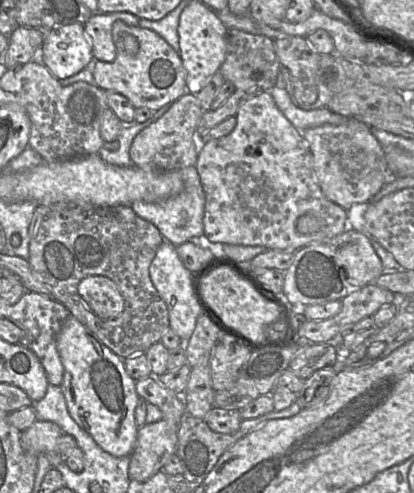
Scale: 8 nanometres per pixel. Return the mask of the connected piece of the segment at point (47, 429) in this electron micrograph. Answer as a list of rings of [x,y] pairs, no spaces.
[[[36,419],[21,432],[21,445],[31,455],[46,454],[55,450],[57,440],[62,434],[64,433],[56,423]]]

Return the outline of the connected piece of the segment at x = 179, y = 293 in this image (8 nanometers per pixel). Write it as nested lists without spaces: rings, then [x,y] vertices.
[[[164,241],[149,266],[149,276],[159,297],[167,305],[169,329],[181,339],[181,344],[185,345],[195,329],[198,317],[207,310],[196,290],[194,271],[190,272],[185,268],[176,252],[176,246]]]

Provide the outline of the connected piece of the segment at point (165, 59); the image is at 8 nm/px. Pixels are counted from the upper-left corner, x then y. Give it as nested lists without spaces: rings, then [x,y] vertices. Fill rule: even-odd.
[[[116,21],[112,27],[112,38],[116,47],[115,59],[110,62],[96,62],[92,59],[86,66],[92,71],[94,85],[105,91],[113,90],[124,95],[134,108],[146,107],[153,111],[159,110],[168,103],[173,103],[188,93],[187,72],[180,54],[159,34],[146,28],[128,26],[122,21]],[[128,34],[136,37],[139,42],[136,55],[130,55],[125,50],[124,38]]]

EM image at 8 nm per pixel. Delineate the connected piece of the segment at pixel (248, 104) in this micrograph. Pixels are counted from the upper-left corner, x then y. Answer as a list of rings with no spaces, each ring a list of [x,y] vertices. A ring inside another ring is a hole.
[[[263,92],[259,95],[247,99],[240,104],[235,117],[237,123],[233,131],[226,136],[218,139],[212,139],[206,142],[202,149],[199,151],[196,163],[194,165],[205,194],[203,217],[204,236],[206,236],[207,239],[213,243],[225,243],[245,246],[263,246],[267,250],[278,249],[297,251],[300,248],[308,245],[320,244],[324,241],[329,241],[335,238],[337,235],[343,233],[345,231],[345,223],[347,220],[347,210],[340,205],[330,201],[323,194],[321,187],[319,186],[317,176],[313,169],[312,156],[309,152],[308,145],[303,138],[303,132],[296,128],[286,118],[286,116],[276,105],[273,96],[269,92]],[[304,214],[312,214],[320,221],[321,229],[318,232],[312,234],[300,234],[296,230],[296,222],[298,218]]]

